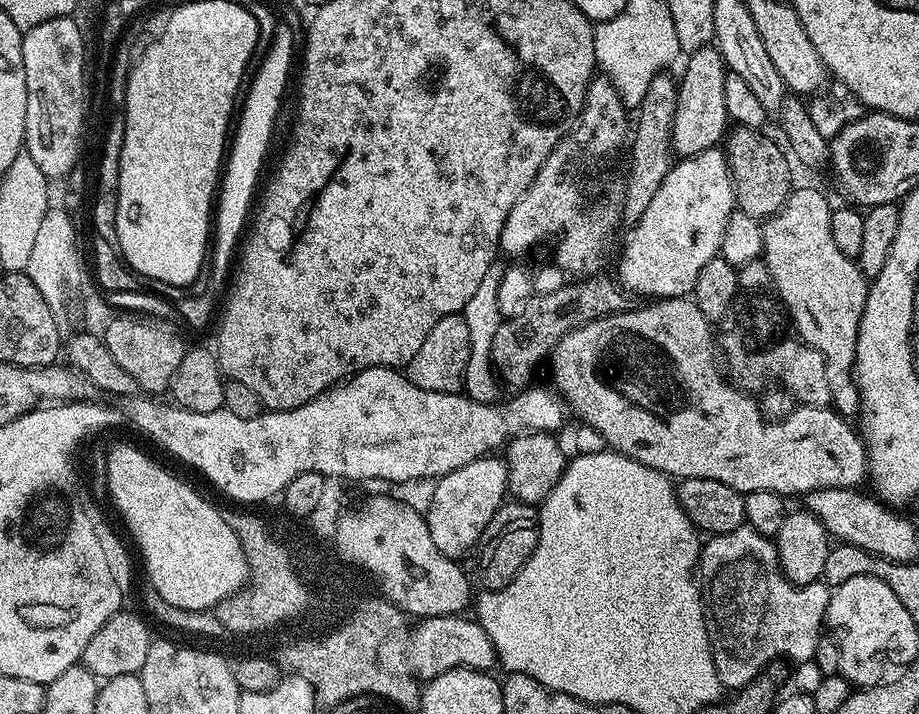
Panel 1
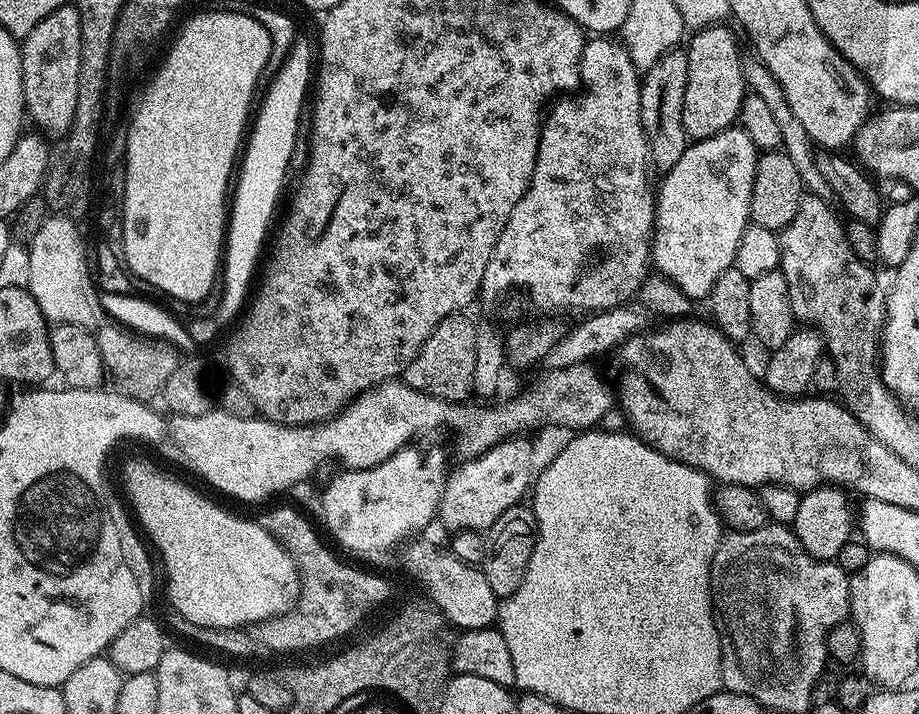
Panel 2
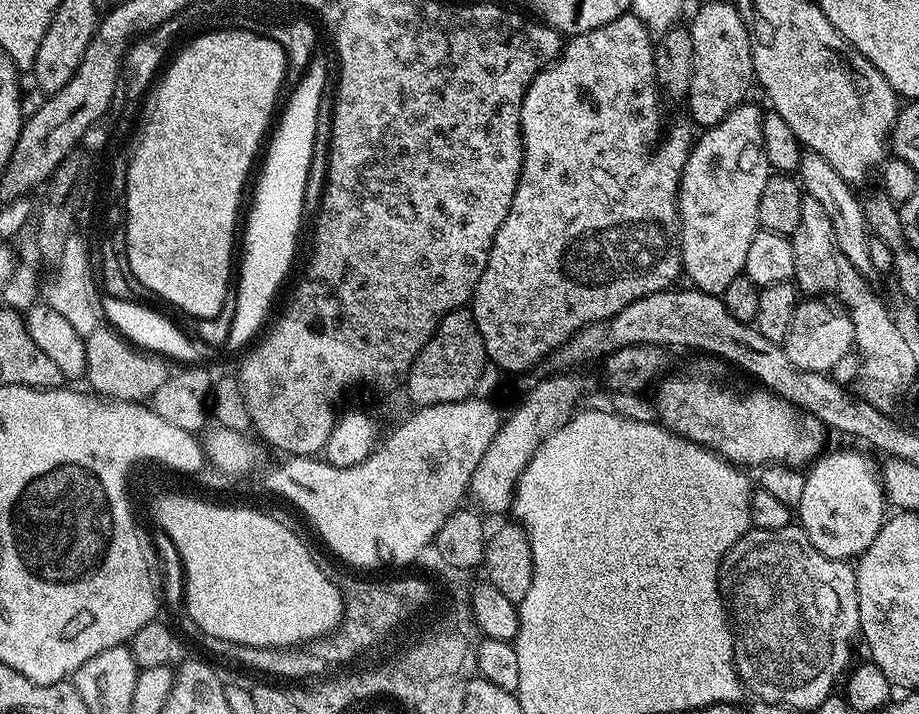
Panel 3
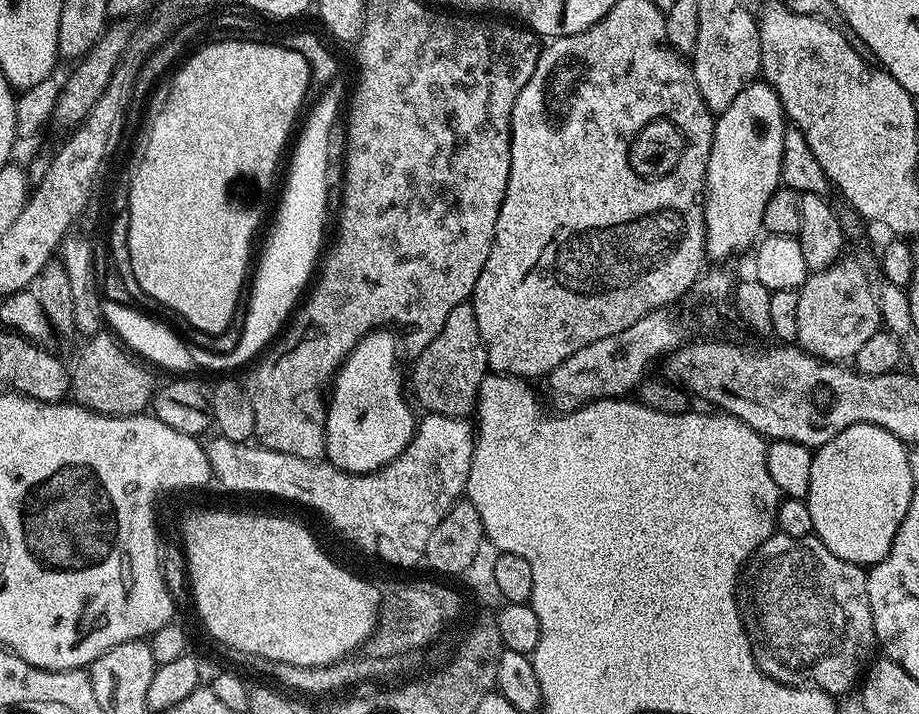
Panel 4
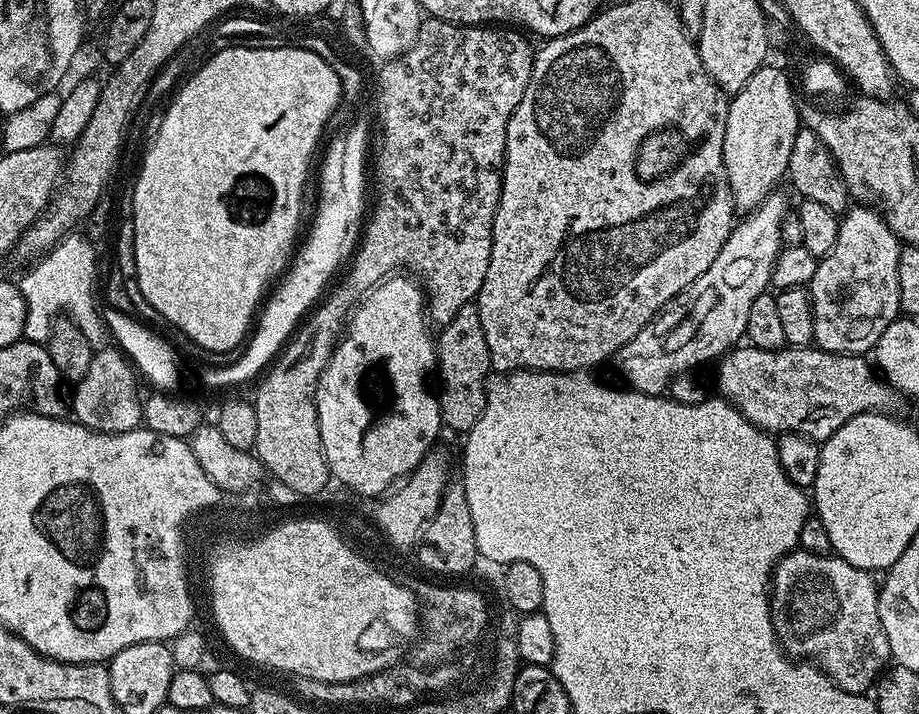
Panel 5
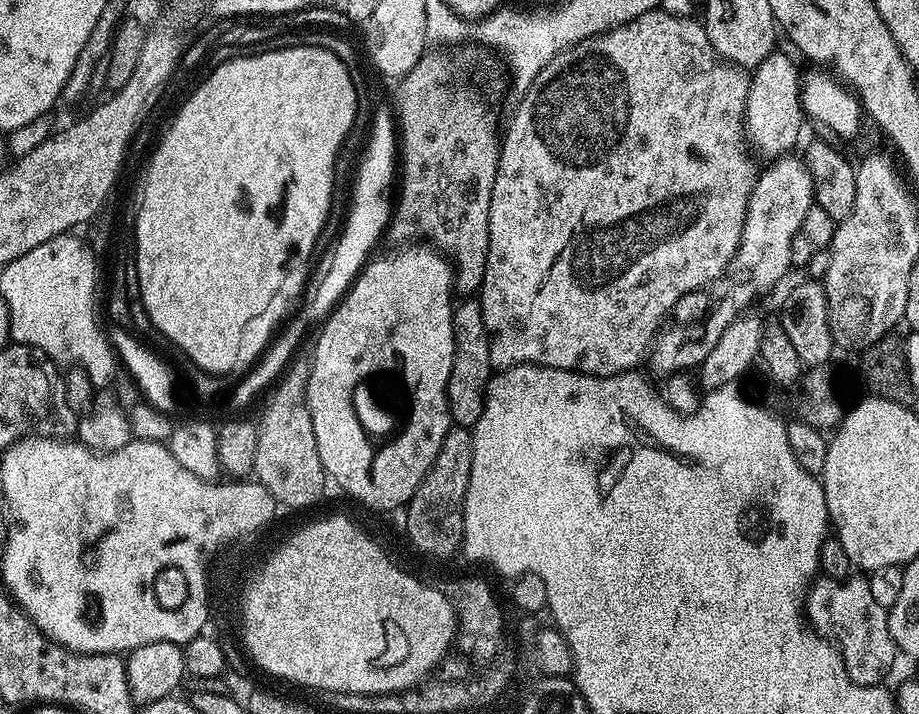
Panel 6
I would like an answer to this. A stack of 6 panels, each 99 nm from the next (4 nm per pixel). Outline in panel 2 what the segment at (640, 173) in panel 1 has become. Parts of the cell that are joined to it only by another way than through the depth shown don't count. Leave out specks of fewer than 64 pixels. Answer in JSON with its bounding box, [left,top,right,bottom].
[640,46,690,170]

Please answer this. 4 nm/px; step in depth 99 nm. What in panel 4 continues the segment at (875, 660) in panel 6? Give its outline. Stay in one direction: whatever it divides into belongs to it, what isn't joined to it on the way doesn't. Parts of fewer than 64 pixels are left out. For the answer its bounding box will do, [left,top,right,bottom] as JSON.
[738,534,877,698]

